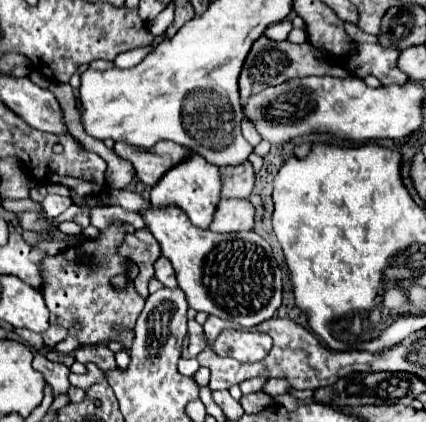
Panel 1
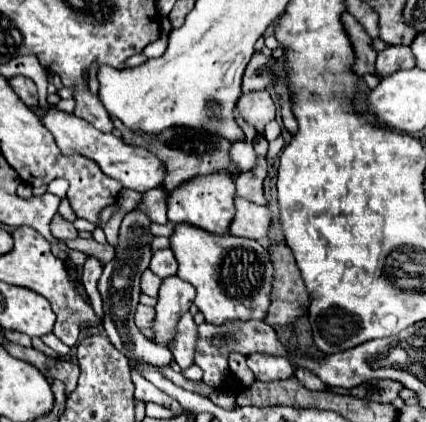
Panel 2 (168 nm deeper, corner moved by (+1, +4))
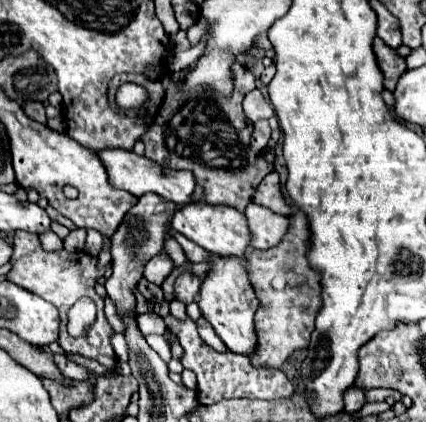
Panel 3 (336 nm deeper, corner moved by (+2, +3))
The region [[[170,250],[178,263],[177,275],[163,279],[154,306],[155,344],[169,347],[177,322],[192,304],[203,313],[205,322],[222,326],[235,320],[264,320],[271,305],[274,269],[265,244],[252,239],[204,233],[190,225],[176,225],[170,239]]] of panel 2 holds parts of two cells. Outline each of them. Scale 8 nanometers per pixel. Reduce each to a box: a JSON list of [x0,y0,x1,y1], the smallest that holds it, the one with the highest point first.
[[170,225,274,326],[152,275,196,347]]

